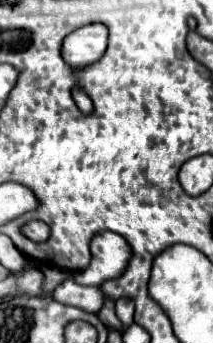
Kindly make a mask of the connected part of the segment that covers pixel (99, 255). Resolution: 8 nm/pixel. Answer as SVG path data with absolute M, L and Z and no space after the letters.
M101 231L91 241L91 255L91 265L85 271L73 273L73 279L79 285L101 287L105 281L123 275L131 259L131 247L119 233Z

